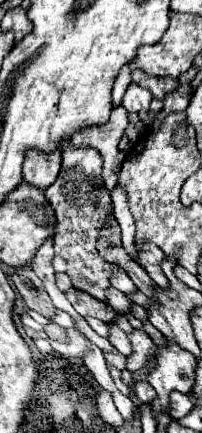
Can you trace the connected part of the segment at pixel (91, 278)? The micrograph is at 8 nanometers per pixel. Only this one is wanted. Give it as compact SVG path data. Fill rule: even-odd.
M68 143L62 147L62 171L58 179L46 189L46 199L56 211L56 235L54 235L54 251L68 263L68 277L72 279L72 287L92 295L98 301L106 301L104 291L110 285L110 277L116 273L124 273L124 269L116 263L108 263L96 249L100 231L104 231L112 219L112 199L110 191L102 185L102 157L96 149L84 147L74 149Z

